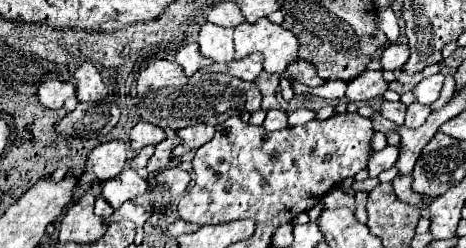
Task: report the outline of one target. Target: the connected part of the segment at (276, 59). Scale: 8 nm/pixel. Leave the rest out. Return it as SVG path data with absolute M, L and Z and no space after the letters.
M268 18L256 24L240 24L234 28L234 58L240 60L252 52L262 54L266 72L282 74L290 62L298 60L298 40L290 30L272 24Z

